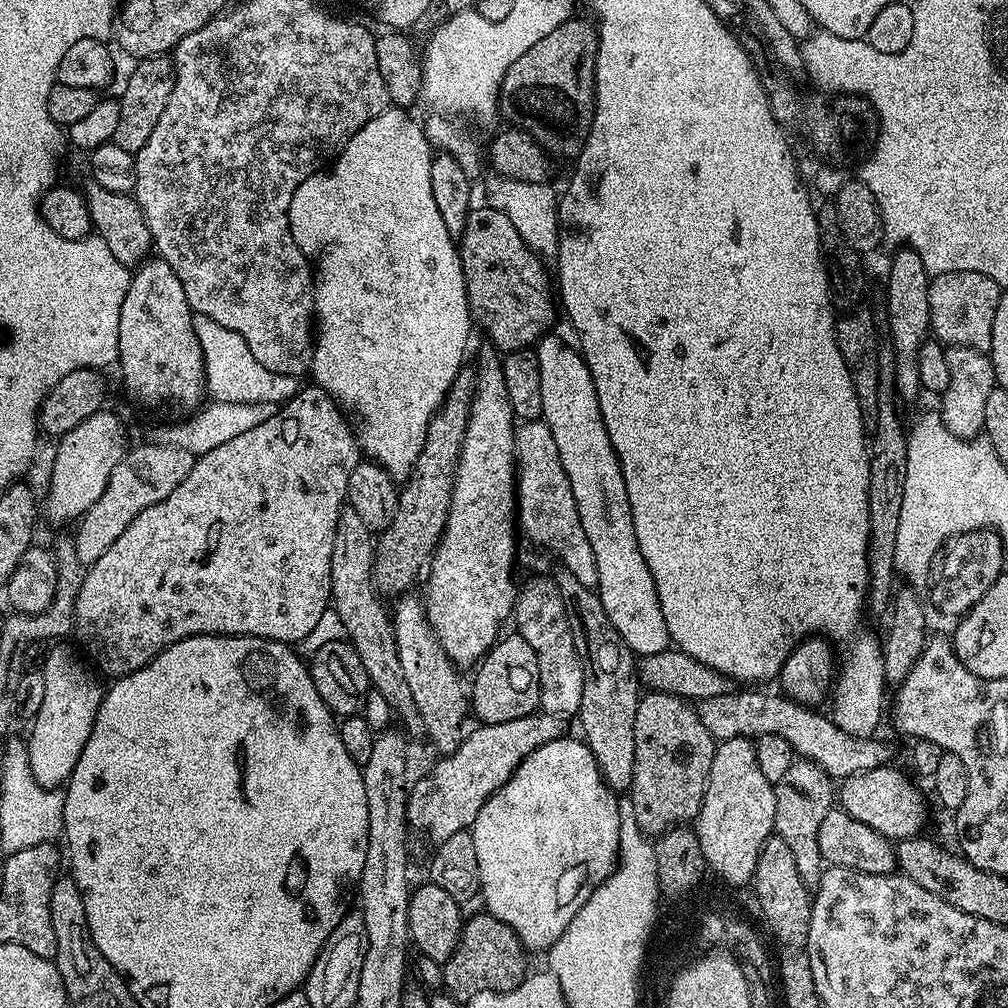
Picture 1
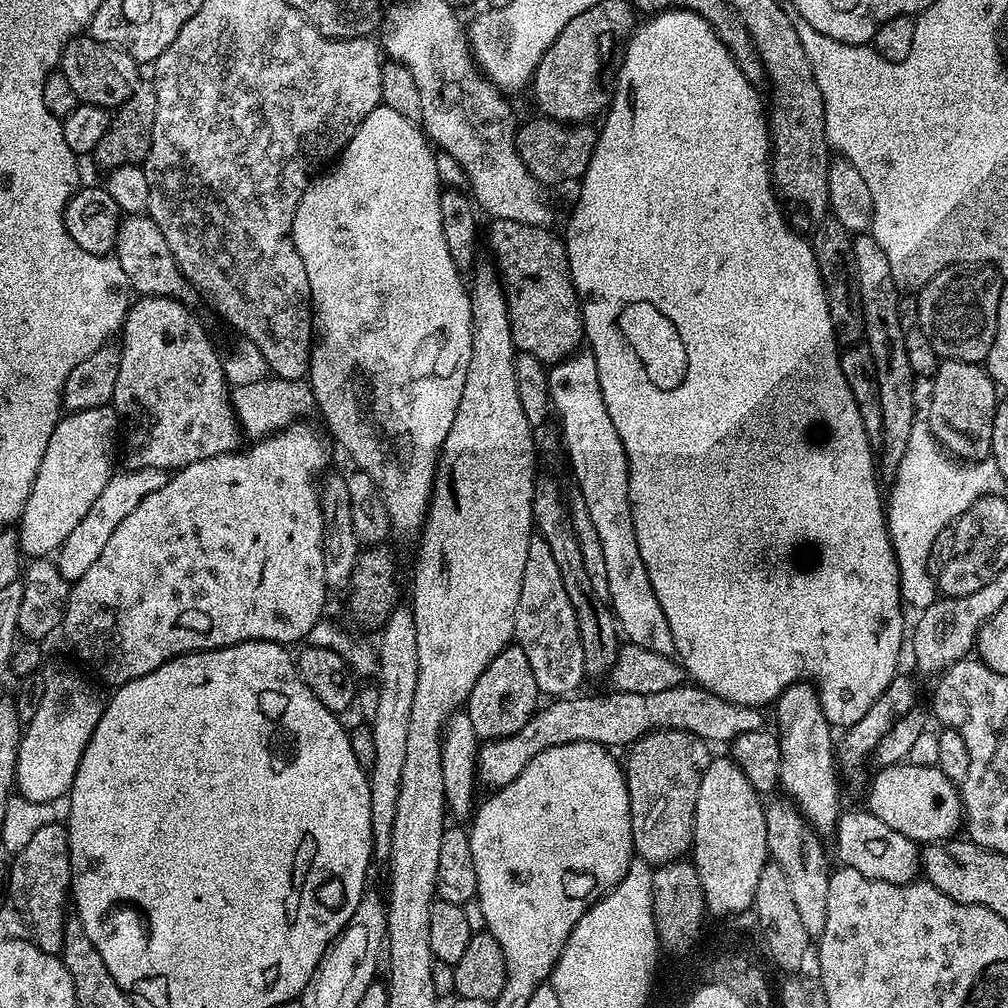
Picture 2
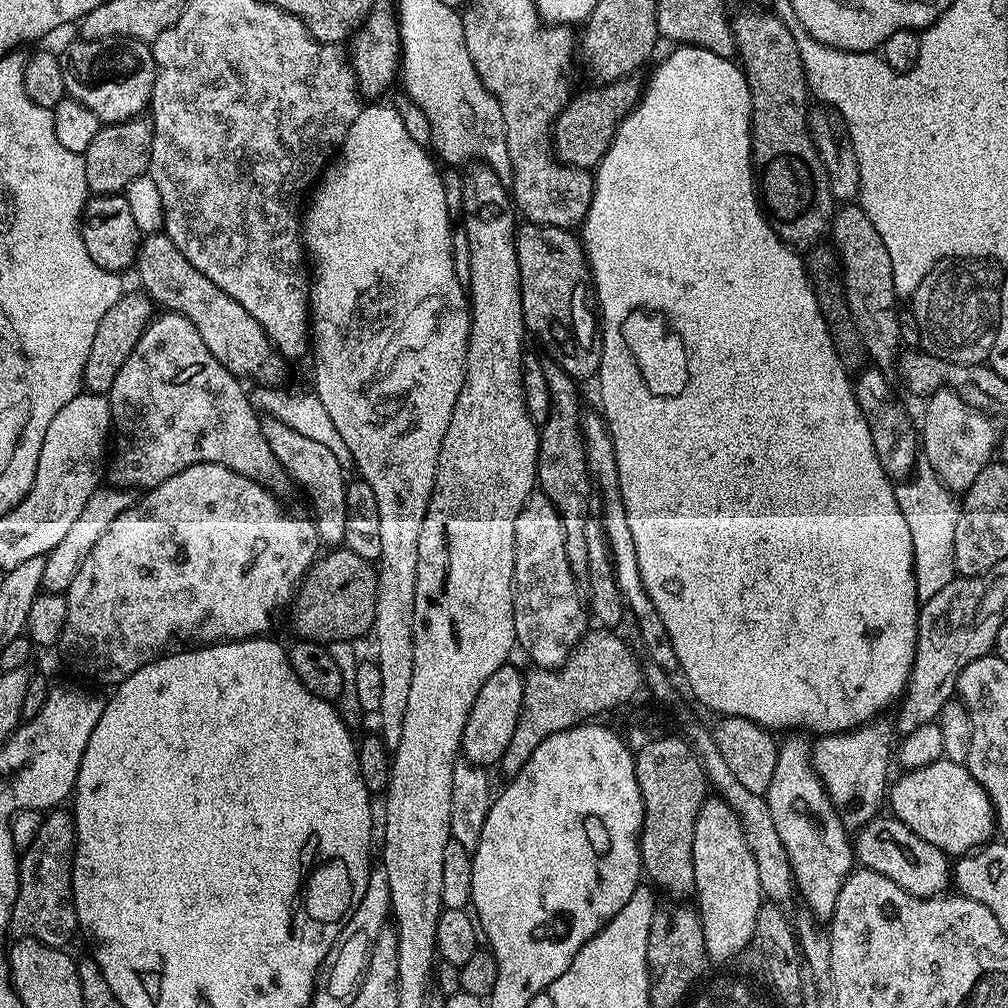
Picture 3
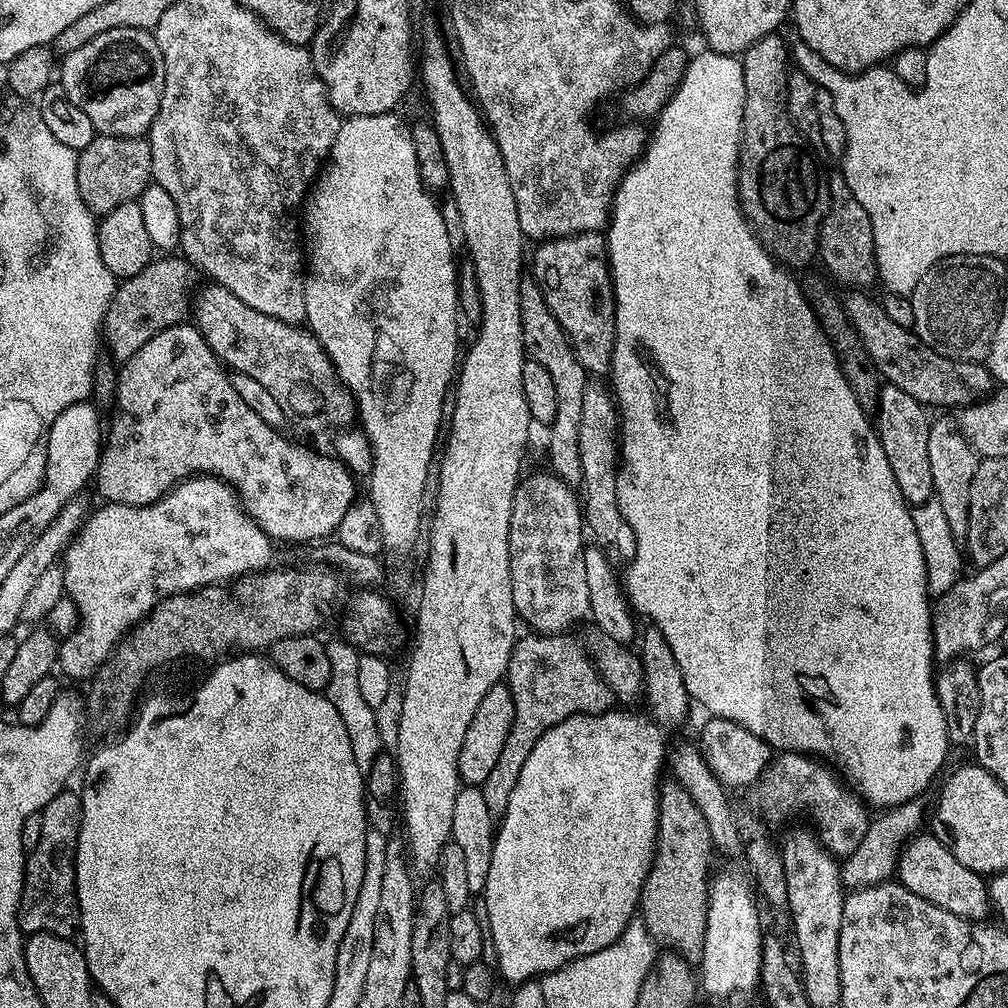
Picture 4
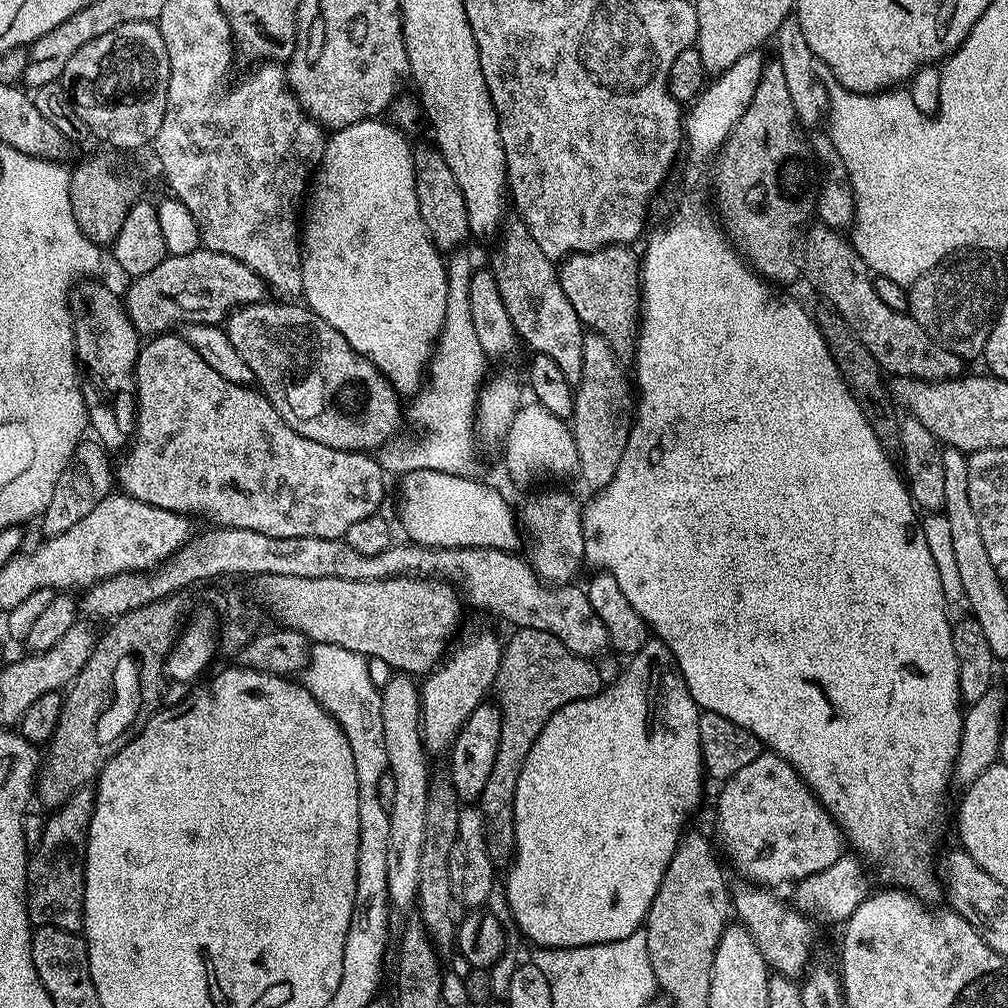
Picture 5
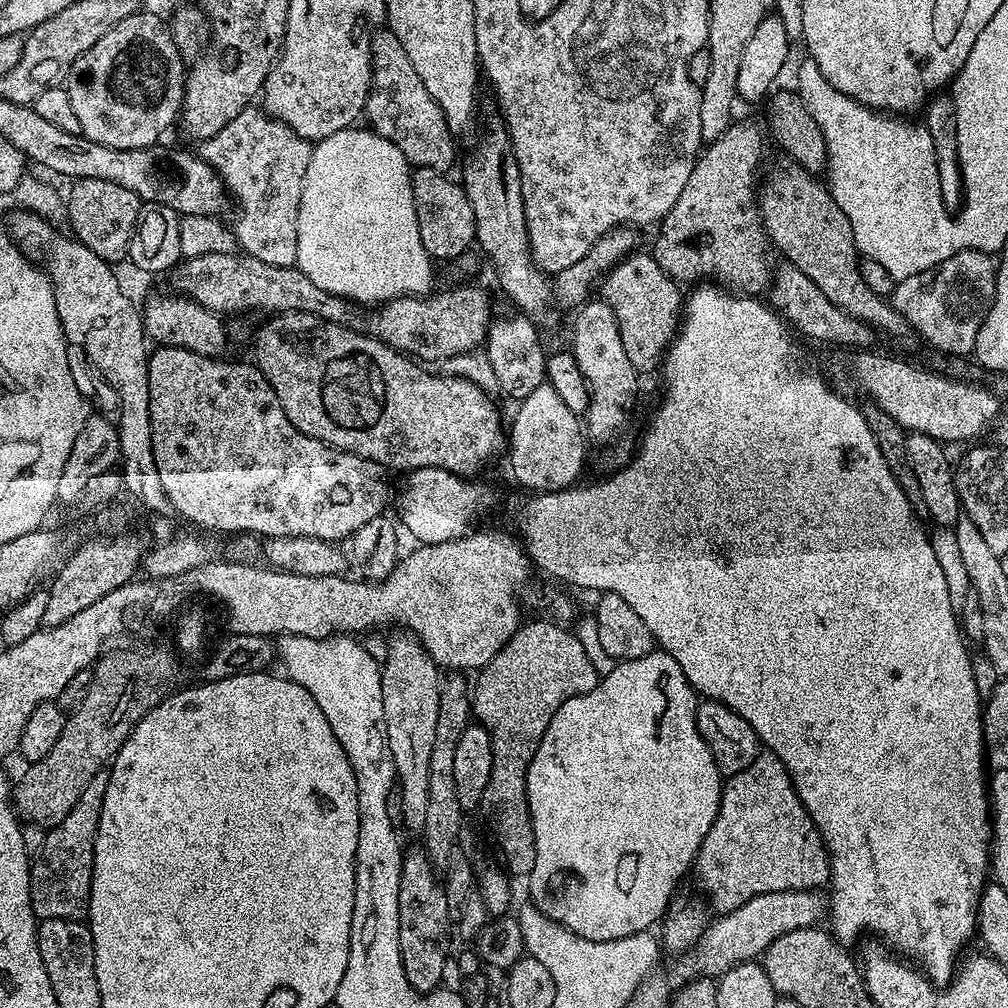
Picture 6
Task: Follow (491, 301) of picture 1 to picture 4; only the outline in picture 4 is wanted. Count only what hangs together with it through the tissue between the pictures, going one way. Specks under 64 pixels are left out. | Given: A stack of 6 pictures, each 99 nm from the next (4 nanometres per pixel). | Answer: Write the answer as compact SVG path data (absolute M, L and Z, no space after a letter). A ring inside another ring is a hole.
M580 232L577 236L557 236L555 240L545 240L537 248L540 249L533 256L531 253L530 256L530 276L542 290L546 306L552 311L554 318L558 318L562 330L567 334L568 341L571 342L572 348L576 352L578 362L582 362L585 370L590 374L607 373L612 366L612 341L616 339L616 300L612 297L612 270L608 267L605 237L600 232Z

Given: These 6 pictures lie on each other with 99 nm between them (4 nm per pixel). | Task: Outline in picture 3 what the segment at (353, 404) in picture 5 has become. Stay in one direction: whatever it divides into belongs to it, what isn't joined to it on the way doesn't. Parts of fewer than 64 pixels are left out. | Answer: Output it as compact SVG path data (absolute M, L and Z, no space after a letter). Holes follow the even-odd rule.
M163 231L153 232L141 239L135 272L140 279L139 287L153 305L182 313L194 326L194 330L202 334L206 350L210 350L210 354L214 354L214 358L218 358L218 362L222 362L222 366L226 366L226 370L230 370L233 376L253 376L261 385L276 386L283 381L280 379L284 376L286 361L272 347L262 326L258 326L258 322L254 322L254 318L250 318L250 314L246 314L246 310L242 310L242 306L238 306L238 302L234 302L226 290L218 290L218 286L214 286L206 274L194 270L194 266L186 262L182 250L178 250L178 246L174 246L174 242Z

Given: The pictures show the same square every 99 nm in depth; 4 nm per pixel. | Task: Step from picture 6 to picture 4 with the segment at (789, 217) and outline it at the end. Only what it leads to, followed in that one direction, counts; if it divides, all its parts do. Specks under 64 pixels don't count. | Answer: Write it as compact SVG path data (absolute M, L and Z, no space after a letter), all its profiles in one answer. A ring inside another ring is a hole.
M860 290L849 292L849 296L846 296L848 317L853 326L855 326L856 333L862 338L863 344L866 346L867 352L874 361L881 377L887 383L896 385L897 388L905 391L906 394L909 394L916 401L932 408L942 405L961 408L991 395L994 388L994 381L992 373L985 363L972 360L954 360L946 358L945 355L938 354L932 347L926 346L913 329L904 328L891 321L886 315L883 303L876 301L875 304L870 297L863 296L865 293Z

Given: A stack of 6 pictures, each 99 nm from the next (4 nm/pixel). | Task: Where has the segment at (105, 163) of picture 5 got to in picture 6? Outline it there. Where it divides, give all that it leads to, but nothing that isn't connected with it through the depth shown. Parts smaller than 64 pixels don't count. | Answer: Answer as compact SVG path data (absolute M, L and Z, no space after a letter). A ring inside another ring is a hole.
M102 178L78 180L71 186L73 188L69 190L68 196L66 192L66 212L68 208L68 224L72 227L71 235L83 242L90 250L94 250L94 254L98 254L98 258L102 258L107 264L116 266L119 265L119 260L127 261L128 247L132 241L132 235L136 233L136 224L140 221L142 211L140 197L135 192L126 190L126 186L118 186L118 182L106 182Z

